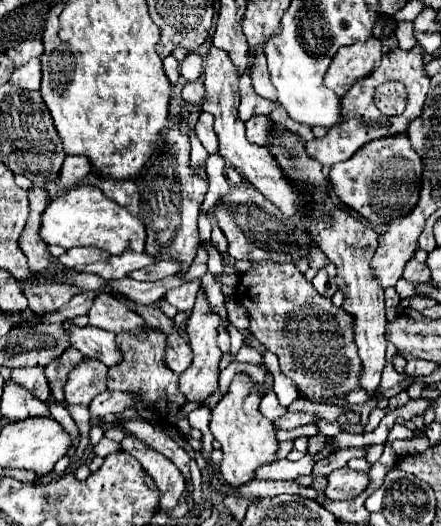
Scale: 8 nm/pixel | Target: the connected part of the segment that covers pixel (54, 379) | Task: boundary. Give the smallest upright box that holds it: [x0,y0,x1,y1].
[44,350,84,402]

